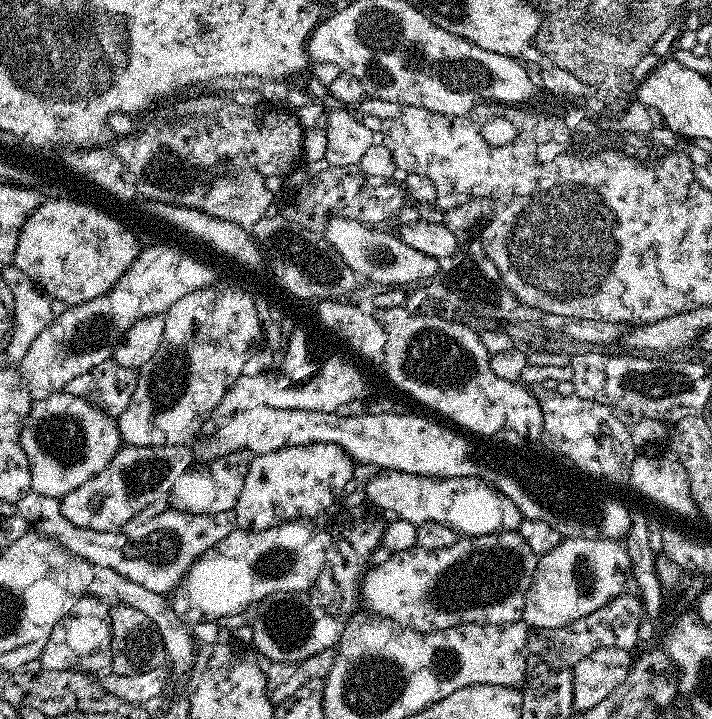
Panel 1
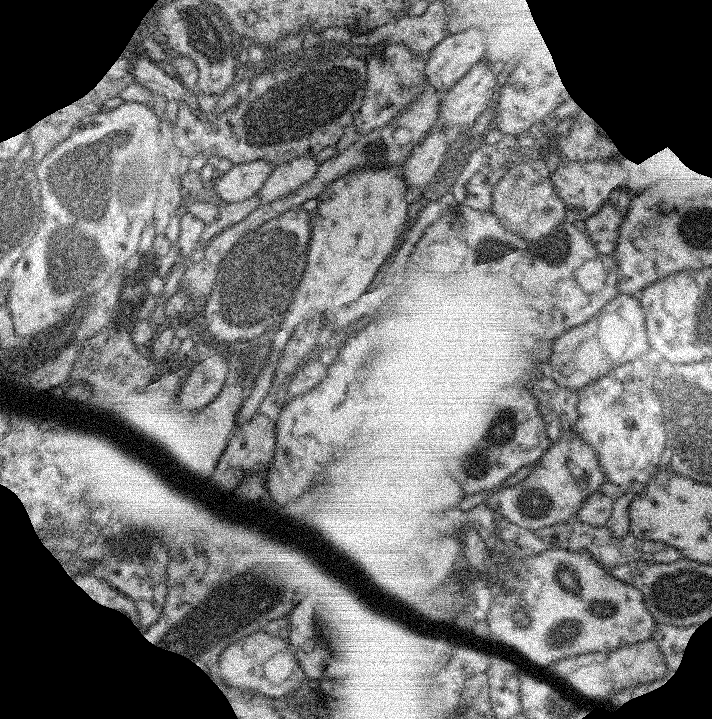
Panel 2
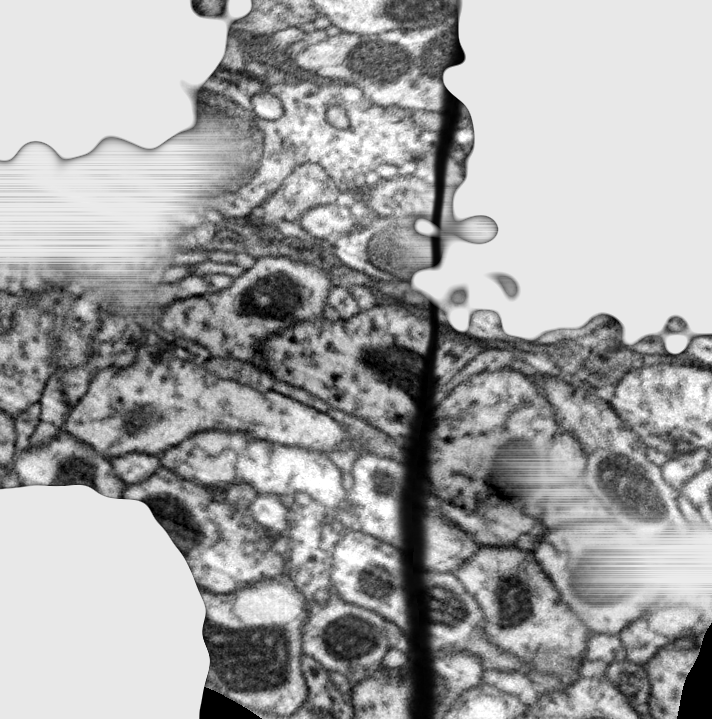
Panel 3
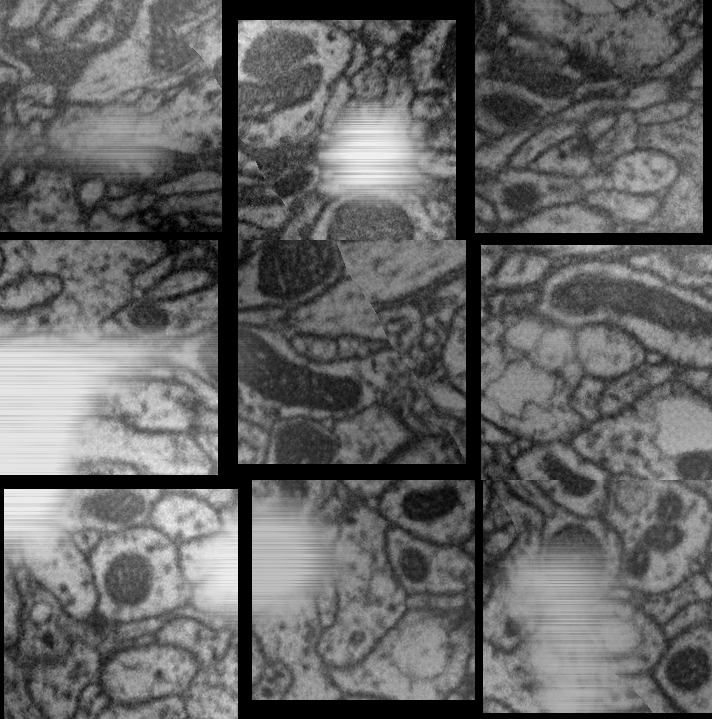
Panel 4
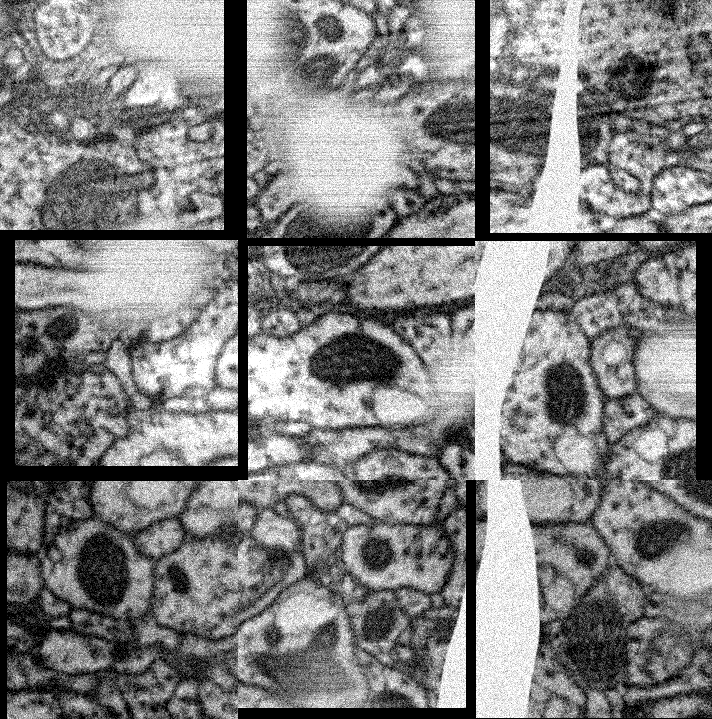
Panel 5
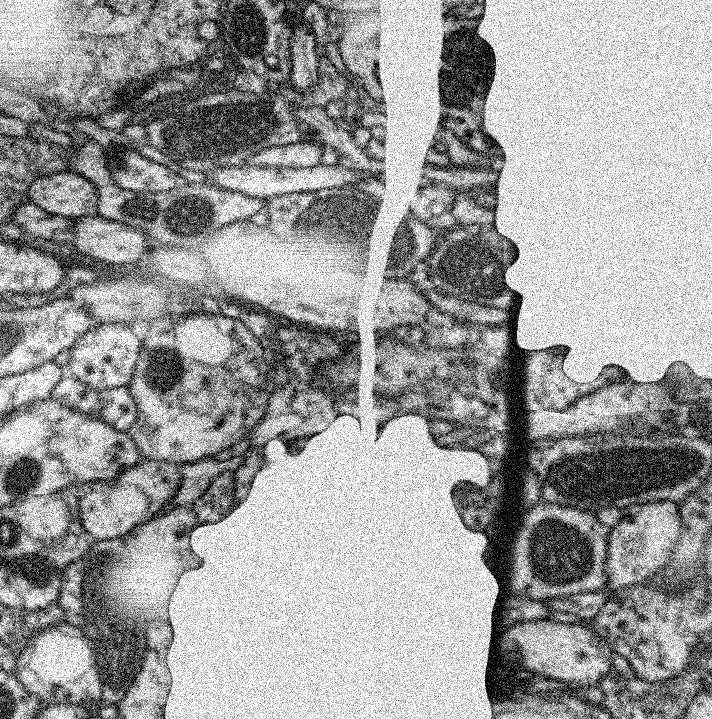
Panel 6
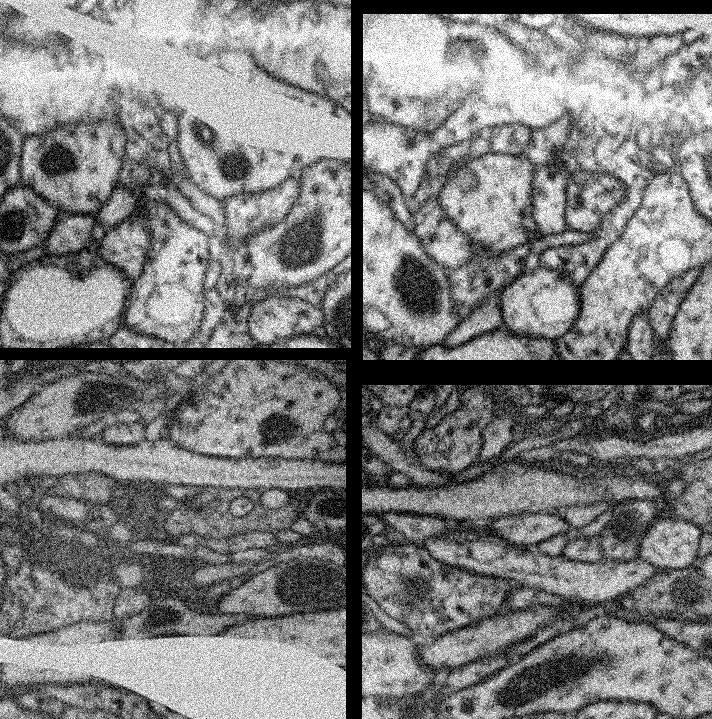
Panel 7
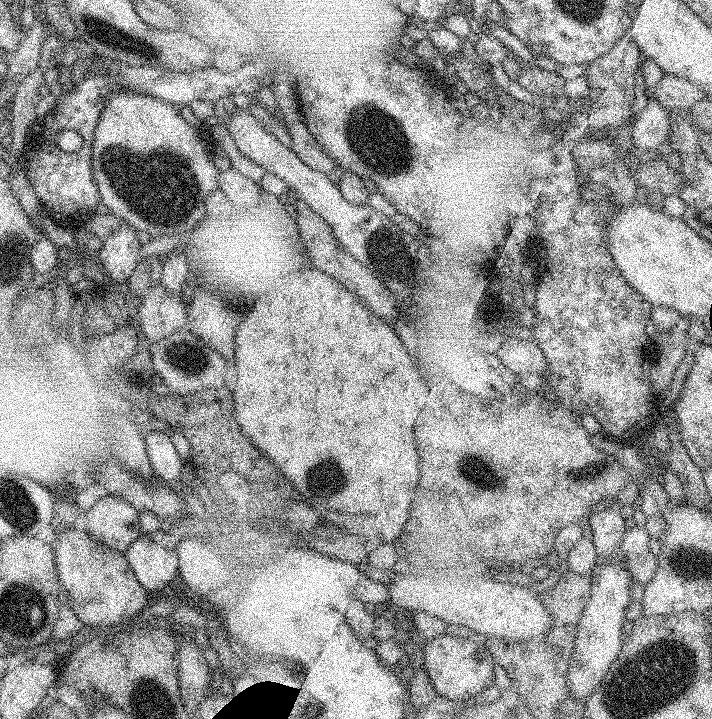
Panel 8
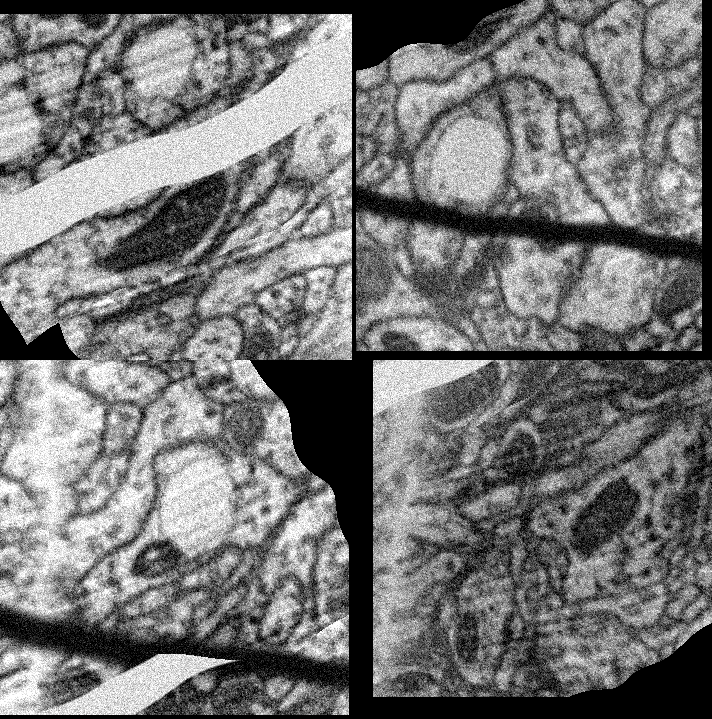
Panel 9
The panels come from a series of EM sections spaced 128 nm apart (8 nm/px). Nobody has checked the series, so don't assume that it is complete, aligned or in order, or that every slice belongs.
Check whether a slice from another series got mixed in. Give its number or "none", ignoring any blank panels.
8

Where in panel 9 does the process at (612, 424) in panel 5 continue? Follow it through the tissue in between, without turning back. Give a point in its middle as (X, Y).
(109, 86)

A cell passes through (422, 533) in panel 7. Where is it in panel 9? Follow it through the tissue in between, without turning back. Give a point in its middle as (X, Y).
(502, 496)

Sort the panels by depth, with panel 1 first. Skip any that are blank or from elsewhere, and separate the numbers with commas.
1, 3, 5, 2, 6, 4, 9, 7

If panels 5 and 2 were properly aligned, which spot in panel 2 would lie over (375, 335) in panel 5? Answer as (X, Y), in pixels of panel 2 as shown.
(385, 316)

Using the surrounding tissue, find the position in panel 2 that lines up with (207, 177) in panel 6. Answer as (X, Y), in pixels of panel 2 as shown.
(339, 134)

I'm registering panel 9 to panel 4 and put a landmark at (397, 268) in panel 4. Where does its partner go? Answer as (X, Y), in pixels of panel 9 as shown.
(326, 129)

